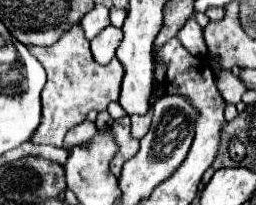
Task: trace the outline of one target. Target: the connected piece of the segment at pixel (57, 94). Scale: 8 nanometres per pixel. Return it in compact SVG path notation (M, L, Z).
M81 25L71 27L63 37L49 45L49 47L27 47L29 53L43 65L47 71L47 83L41 93L41 103L43 103L43 117L41 125L31 137L31 143L37 145L55 145L63 147L63 137L65 133L83 123L89 111L105 111L109 103L119 99L121 91L121 81L123 81L123 65L119 59L113 59L109 65L99 65L89 49L89 41L83 37Z

